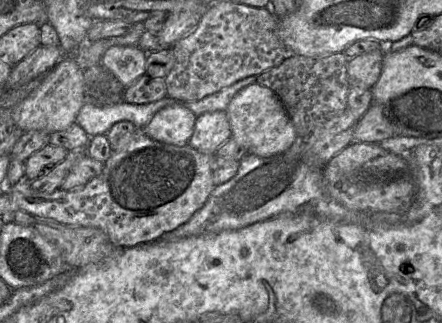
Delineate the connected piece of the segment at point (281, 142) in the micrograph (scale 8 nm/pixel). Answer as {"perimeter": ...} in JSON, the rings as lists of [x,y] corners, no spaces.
{"perimeter":[[[258,83],[240,90],[230,101],[226,114],[232,131],[231,138],[244,146],[247,153],[275,155],[288,149],[297,138],[295,127],[279,97],[270,88]]]}

